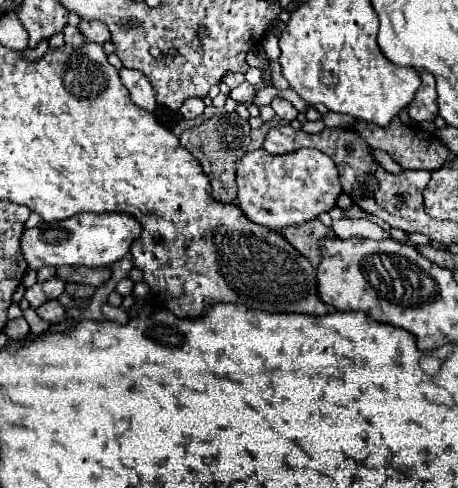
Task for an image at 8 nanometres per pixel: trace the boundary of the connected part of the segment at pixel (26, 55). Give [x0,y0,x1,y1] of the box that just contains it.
[19,41,47,61]

